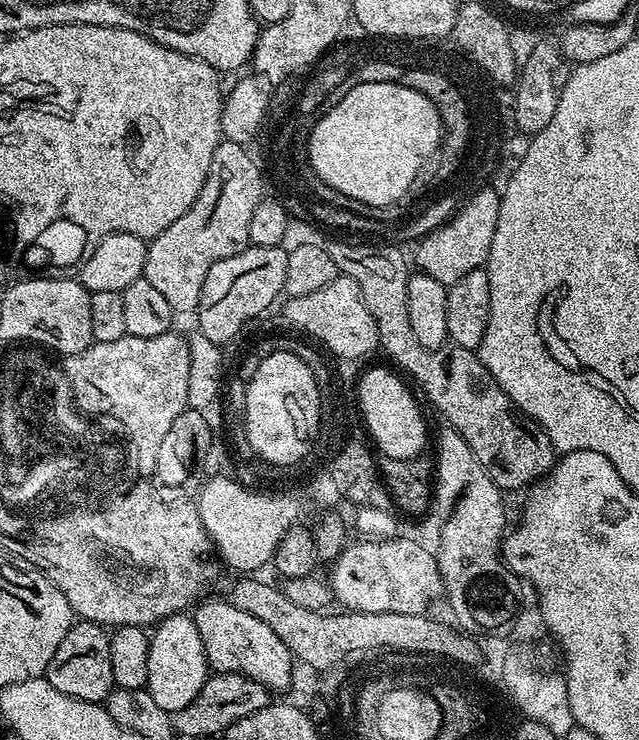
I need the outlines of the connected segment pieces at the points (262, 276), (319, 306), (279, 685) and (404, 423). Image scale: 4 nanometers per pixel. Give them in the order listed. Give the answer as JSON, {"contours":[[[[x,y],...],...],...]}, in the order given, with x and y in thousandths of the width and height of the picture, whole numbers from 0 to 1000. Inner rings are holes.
{"contours":[[[[390,332],[360,349],[347,349],[329,359],[322,381],[316,381],[313,415],[304,423],[310,447],[329,462],[355,468],[399,427],[407,427],[444,395],[449,339],[443,334]]],[[[527,372],[516,386],[504,386],[504,392],[491,392],[491,397],[455,401],[449,408],[446,430],[460,442],[471,443],[477,455],[490,454],[482,457],[496,466],[509,465],[520,481],[527,476],[535,476],[540,481],[559,481],[574,476],[582,470],[584,459],[595,457],[585,430],[567,404],[567,392],[560,392],[560,381],[546,373]]],[[[355,809],[324,811],[305,818],[304,836],[310,857],[316,857],[327,904],[338,908],[371,908],[382,914],[382,851],[401,851],[410,854],[410,908],[423,908],[423,916],[399,916],[421,936],[444,935],[457,922],[460,888],[441,862],[435,862],[435,857],[429,857],[429,851],[423,851],[416,841],[397,835],[397,830],[385,830],[385,824],[372,824],[372,819],[357,815]],[[412,919],[416,922],[410,922]]],[[[582,495],[562,509],[562,561],[567,564],[568,577],[587,609],[596,618],[609,616],[642,622],[662,612],[657,609],[662,608],[664,599],[670,595],[670,584],[664,580],[664,562],[657,558],[657,551],[651,547],[643,527],[624,514],[628,509],[612,496],[607,497],[584,497]]]]}

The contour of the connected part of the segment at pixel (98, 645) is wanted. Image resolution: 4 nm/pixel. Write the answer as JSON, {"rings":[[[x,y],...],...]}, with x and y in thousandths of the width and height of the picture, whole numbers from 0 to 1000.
{"rings":[[[138,838],[114,842],[113,849],[97,862],[91,878],[85,878],[85,889],[78,889],[78,900],[72,916],[85,932],[97,932],[97,938],[133,946],[142,951],[167,947],[178,926],[172,903],[171,855],[158,845],[142,843]]]}

